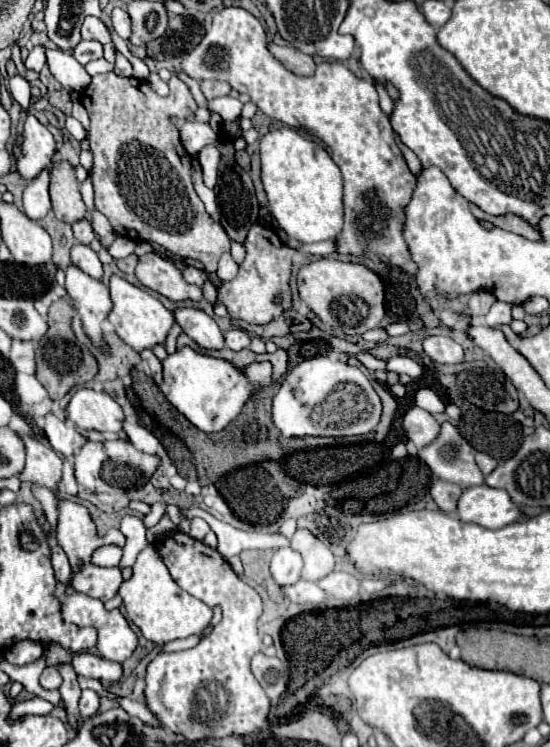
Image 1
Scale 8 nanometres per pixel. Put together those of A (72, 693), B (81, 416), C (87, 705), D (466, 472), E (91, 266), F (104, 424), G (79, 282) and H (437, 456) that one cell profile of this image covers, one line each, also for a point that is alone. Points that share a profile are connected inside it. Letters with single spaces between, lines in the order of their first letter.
A
B F
C
D H
E
G

